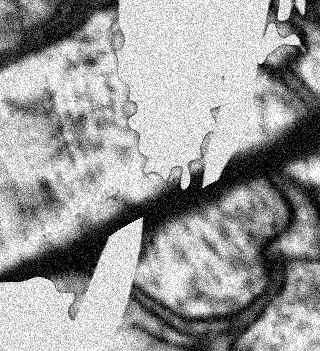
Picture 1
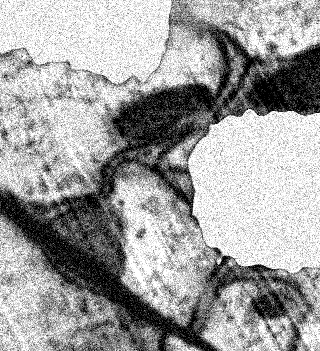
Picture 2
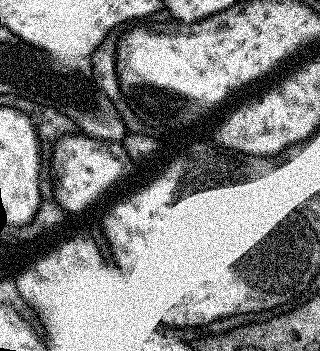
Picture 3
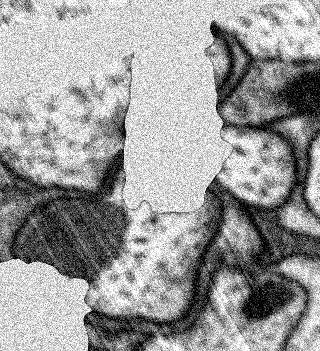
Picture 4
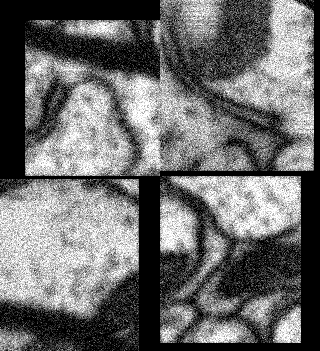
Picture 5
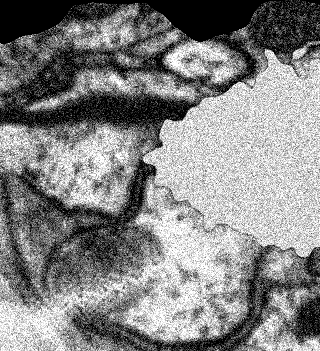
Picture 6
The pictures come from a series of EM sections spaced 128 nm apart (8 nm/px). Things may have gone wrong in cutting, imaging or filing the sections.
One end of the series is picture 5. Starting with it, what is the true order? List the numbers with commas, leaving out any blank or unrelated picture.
5, 3, 2, 4, 6, 1

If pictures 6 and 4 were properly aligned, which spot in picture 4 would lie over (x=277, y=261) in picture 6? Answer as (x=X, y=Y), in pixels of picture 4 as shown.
(x=238, y=237)

